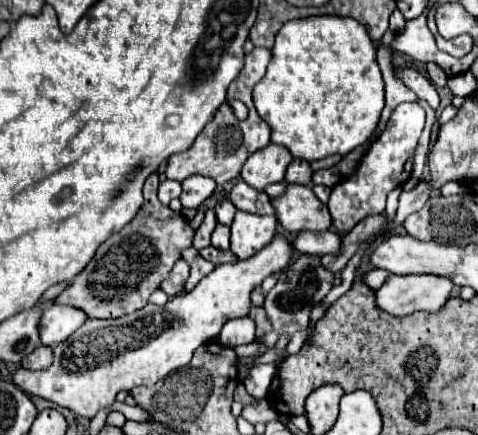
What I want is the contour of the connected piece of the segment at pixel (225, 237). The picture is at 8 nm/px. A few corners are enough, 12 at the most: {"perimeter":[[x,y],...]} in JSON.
{"perimeter":[[217,225],[211,245],[225,251],[231,237],[227,225]]}

